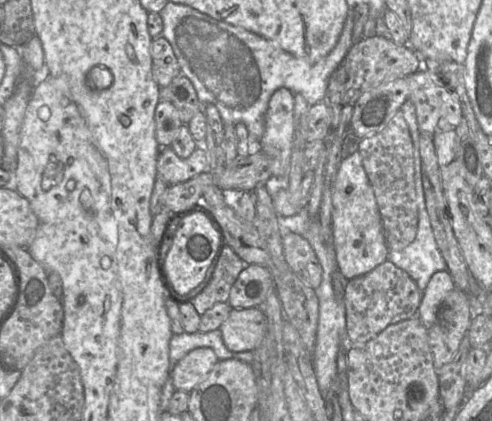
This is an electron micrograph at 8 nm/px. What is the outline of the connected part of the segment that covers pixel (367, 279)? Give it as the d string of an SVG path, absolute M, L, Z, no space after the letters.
M389 260L364 275L349 279L343 294L345 341L349 344L365 344L389 325L417 316L422 293L409 274Z

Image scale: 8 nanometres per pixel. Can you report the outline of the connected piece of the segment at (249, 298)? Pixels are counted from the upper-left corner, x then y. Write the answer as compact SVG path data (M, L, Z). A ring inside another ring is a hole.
M246 264L230 289L227 303L232 309L258 307L271 292L276 291L270 271L259 264Z

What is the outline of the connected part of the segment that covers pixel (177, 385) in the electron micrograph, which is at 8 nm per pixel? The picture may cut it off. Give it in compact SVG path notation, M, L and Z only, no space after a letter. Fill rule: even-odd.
M196 348L181 358L170 375L175 390L190 393L204 381L218 359L210 348Z

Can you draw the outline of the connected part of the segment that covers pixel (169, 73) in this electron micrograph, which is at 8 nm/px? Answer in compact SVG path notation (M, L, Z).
M156 37L151 42L152 74L157 85L169 85L180 75L180 67L170 43L164 37Z

